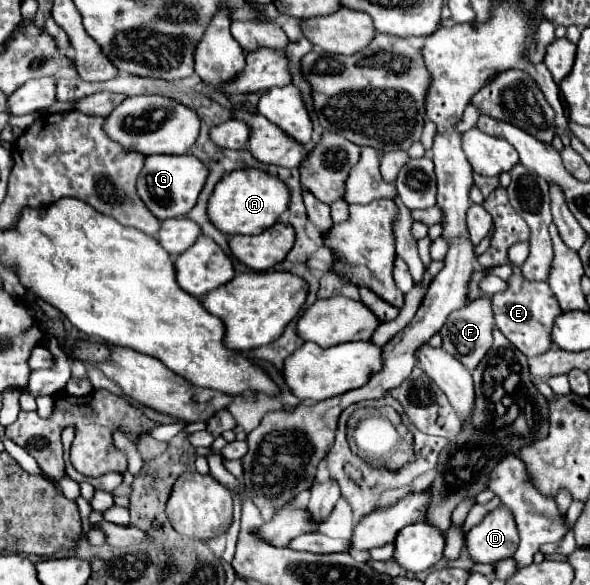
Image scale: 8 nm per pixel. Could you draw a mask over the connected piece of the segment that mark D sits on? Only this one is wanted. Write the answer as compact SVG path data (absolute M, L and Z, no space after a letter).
M497 507L465 535L465 549L473 563L497 563L515 553L519 531L507 507Z

